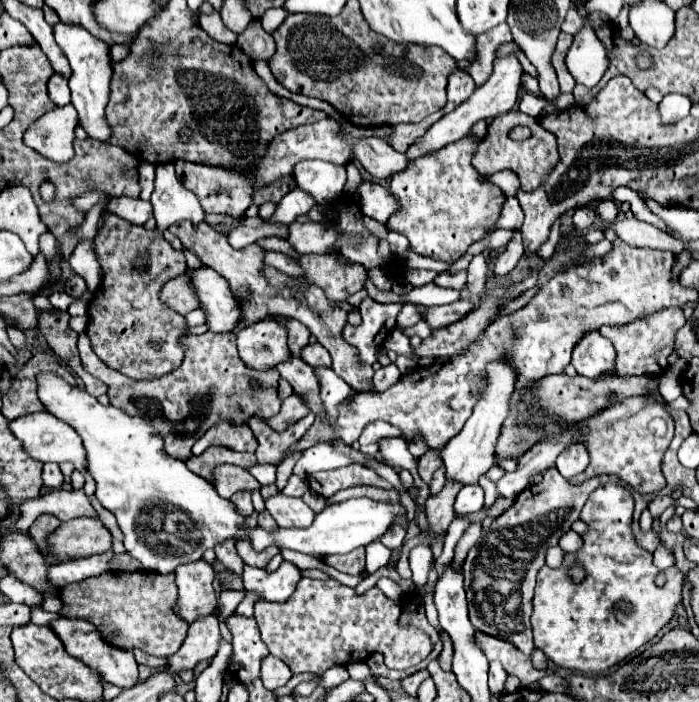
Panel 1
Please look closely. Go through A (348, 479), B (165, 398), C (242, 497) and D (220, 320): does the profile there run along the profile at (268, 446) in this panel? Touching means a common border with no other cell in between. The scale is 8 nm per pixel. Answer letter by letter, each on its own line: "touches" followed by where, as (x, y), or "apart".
A: apart
B: touches (257, 415)
C: apart
D: apart

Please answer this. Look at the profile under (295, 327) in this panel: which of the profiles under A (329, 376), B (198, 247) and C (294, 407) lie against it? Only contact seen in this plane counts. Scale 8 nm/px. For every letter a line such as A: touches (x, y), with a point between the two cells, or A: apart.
A: apart
B: touches (301, 323)
C: apart

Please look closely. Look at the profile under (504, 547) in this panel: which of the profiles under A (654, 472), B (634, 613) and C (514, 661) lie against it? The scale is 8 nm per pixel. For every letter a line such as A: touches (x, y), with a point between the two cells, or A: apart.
A: touches (591, 477)
B: touches (532, 609)
C: touches (504, 639)

